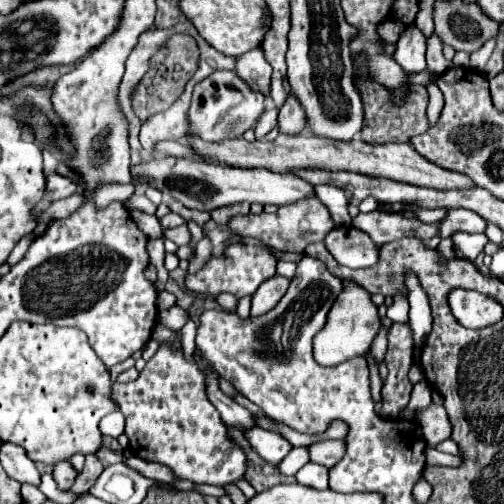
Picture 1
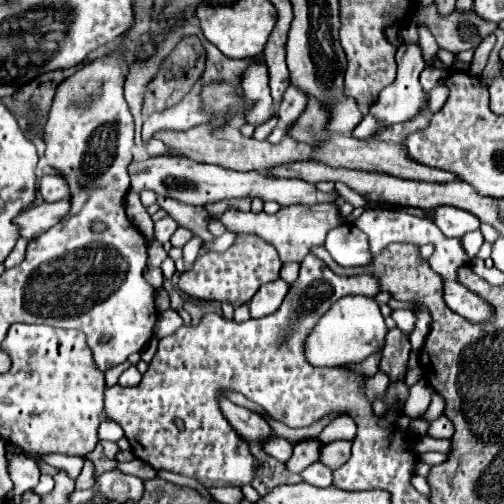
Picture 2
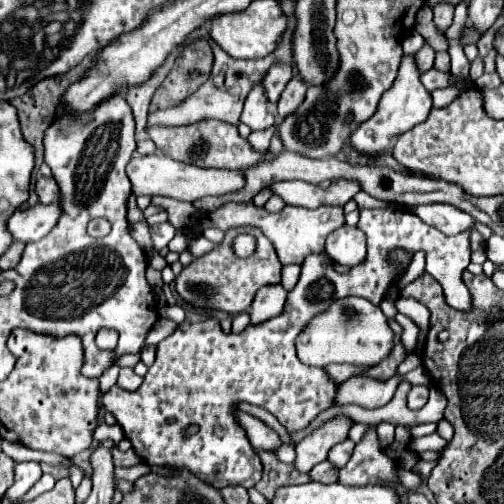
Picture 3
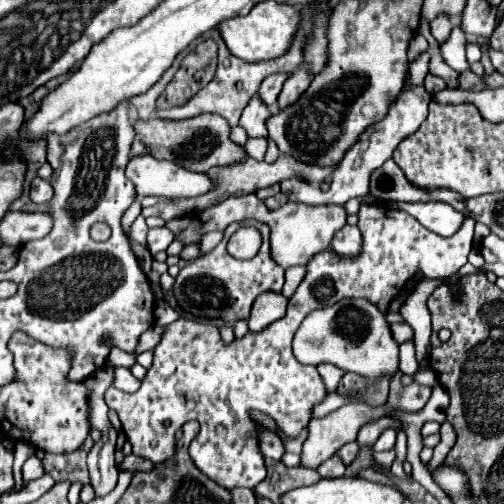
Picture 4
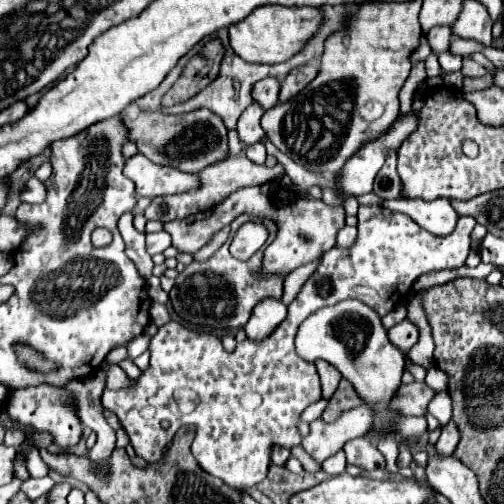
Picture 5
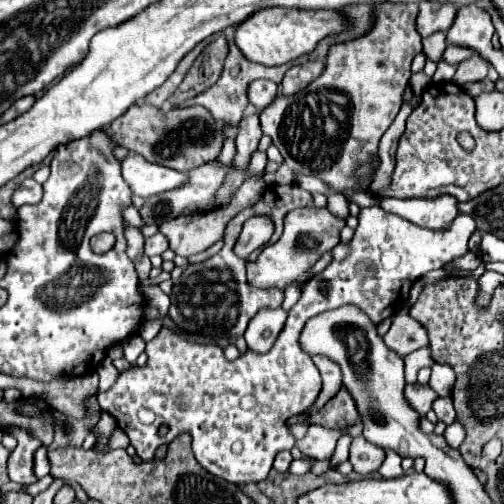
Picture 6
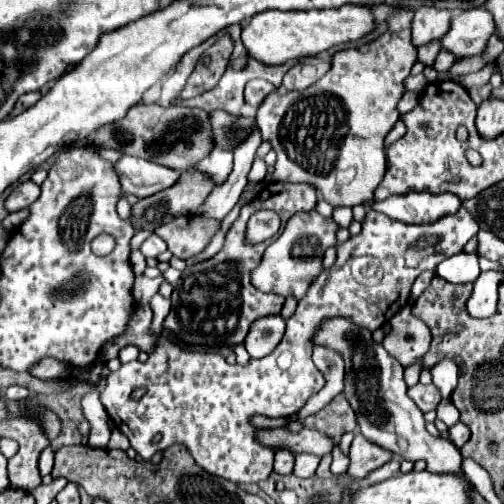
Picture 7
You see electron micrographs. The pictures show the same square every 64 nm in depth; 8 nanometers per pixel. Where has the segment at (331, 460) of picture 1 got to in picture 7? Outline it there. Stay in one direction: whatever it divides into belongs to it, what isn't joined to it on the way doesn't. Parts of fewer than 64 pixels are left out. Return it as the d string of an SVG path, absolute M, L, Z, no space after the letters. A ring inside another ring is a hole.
M360 432L354 436L354 442L350 446L350 468L348 474L356 476L356 478L364 478L370 472L374 472L376 468L380 468L382 464L386 464L392 454L384 452L384 448L364 440L364 436L360 436Z

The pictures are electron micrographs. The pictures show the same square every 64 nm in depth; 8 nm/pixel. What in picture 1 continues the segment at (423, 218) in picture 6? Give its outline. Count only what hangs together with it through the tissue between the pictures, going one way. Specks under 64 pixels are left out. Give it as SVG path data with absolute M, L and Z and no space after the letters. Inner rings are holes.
M456 208L456 210L450 210L448 216L440 222L440 230L442 230L442 236L448 238L456 230L484 232L486 224L488 222L484 218L478 218L478 212L466 210L466 208Z

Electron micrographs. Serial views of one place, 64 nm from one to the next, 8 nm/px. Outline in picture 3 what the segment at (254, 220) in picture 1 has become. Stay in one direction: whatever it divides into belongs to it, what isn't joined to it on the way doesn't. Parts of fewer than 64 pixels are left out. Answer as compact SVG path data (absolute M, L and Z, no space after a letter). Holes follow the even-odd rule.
M226 204L224 208L218 208L212 214L206 214L202 218L202 228L206 226L218 226L222 230L228 230L232 226L254 226L260 228L262 234L274 244L276 254L282 264L302 264L308 254L322 252L326 236L340 228L344 224L344 212L340 206L320 206L314 210L302 208L302 206L284 206L280 212L270 214L264 208L256 208L254 204Z

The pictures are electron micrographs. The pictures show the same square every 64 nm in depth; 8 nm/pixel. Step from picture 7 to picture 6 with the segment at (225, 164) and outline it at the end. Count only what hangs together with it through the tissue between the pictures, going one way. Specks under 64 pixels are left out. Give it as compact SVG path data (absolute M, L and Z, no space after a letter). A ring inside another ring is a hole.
M226 138L224 148L222 148L218 160L220 160L220 162L232 162L234 156L236 156L236 144L234 144L234 138Z

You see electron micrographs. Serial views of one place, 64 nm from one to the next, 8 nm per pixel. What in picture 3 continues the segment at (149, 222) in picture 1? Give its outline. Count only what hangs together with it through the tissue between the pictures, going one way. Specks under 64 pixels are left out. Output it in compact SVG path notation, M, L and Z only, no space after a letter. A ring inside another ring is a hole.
M132 194L132 196L130 196L130 200L128 200L128 222L130 222L130 224L146 222L144 212L136 206L136 196L134 196L134 194Z

